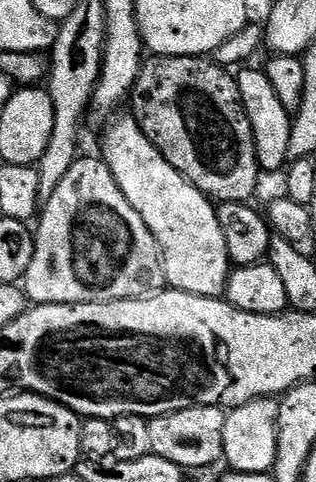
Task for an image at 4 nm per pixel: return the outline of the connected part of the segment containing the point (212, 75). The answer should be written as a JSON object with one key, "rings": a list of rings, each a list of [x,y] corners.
{"rings":[[[151,55],[144,60],[143,66],[139,69],[135,85],[131,89],[129,98],[129,106],[130,105],[130,116],[135,118],[135,122],[139,124],[139,129],[147,136],[149,143],[153,143],[153,147],[157,147],[157,151],[161,151],[163,158],[193,187],[197,187],[206,197],[210,197],[212,202],[222,203],[228,201],[229,203],[237,203],[238,201],[250,202],[252,200],[251,196],[254,195],[255,188],[259,185],[261,170],[259,168],[259,160],[257,159],[257,147],[253,139],[253,127],[249,123],[249,115],[243,106],[239,82],[234,72],[228,71],[224,66],[216,63],[214,59],[208,59],[206,56],[157,57]]]}

